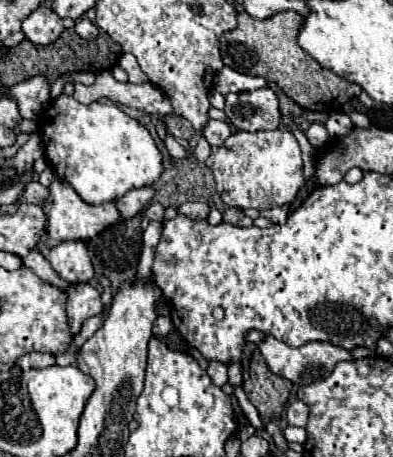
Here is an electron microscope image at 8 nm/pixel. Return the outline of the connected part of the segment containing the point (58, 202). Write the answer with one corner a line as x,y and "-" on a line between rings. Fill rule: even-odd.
56,179
50,185
50,203
44,207
46,217
48,217
48,235
52,239
60,239
60,241
88,241
92,237
96,237
102,229
116,225
122,219
116,203
104,203
104,205
88,205
86,201
82,201
78,197
78,193
66,183

